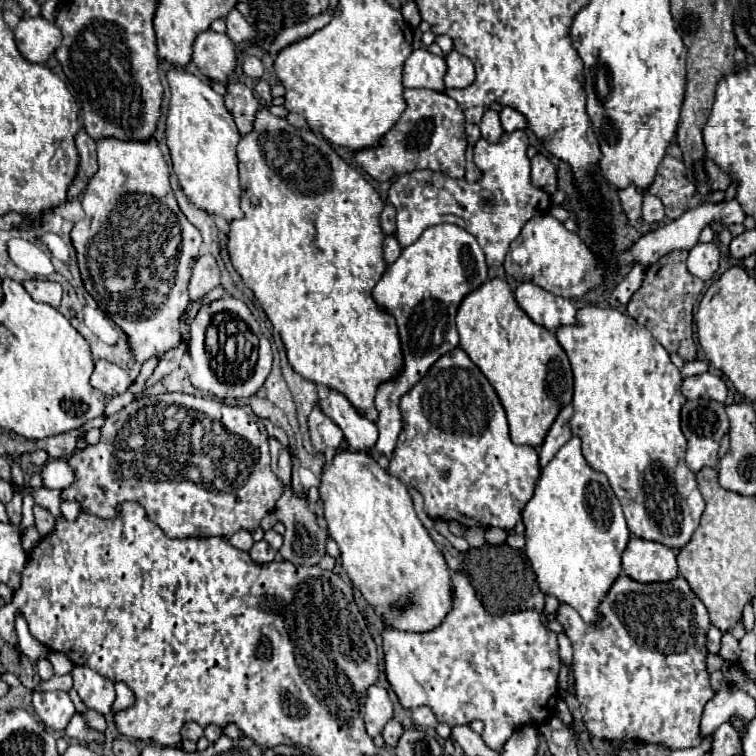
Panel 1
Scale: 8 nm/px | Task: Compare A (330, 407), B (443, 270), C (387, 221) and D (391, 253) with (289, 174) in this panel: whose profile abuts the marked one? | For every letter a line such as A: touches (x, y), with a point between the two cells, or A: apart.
A: touches (352, 405)
B: touches (399, 339)
C: touches (379, 219)
D: touches (383, 250)

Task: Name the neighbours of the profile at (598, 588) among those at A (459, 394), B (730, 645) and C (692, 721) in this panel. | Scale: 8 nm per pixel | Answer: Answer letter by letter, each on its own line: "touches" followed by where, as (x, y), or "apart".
A: touches (532, 495)
B: apart
C: touches (597, 606)

